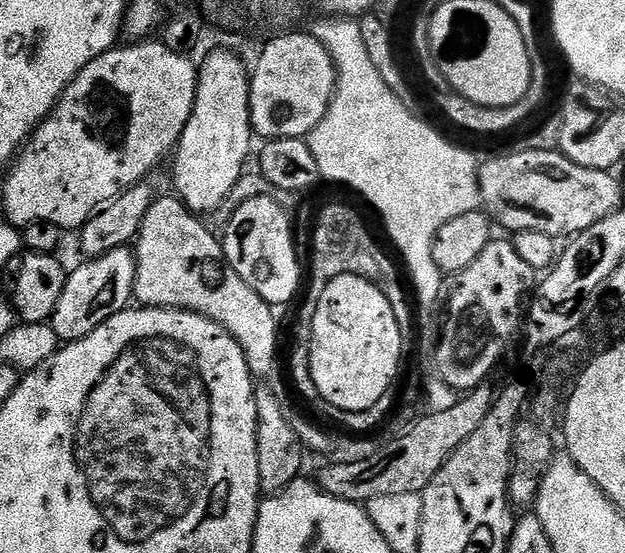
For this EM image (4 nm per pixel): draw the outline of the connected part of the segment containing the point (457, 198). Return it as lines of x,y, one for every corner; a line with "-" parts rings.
326,18
313,28
313,35
322,42
325,50
335,63
335,97
327,108
325,118
309,137
313,158
319,167
319,175
324,181
344,184
355,192
360,192
379,211
393,243
399,247
407,272
415,283
413,296
423,304
435,304
444,295
444,272
433,262
433,238
449,218
460,214
480,211
479,170
474,160
463,148
450,144
439,132
434,132
423,120
418,120
407,109
408,105
385,86
385,78
377,74
373,62
365,50
358,23
351,18

